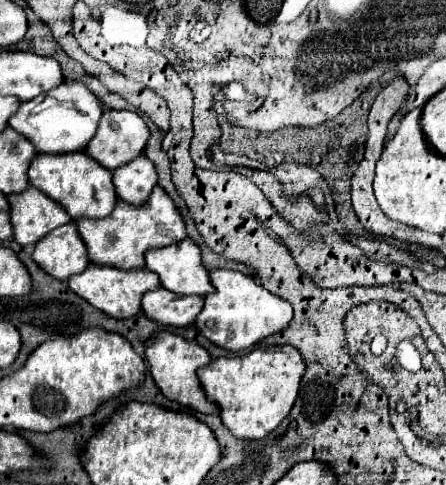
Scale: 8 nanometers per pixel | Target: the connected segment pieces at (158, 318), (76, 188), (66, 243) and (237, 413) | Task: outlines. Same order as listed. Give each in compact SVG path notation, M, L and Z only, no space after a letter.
M164 288L150 290L142 298L142 310L154 322L164 326L190 326L204 306L202 296L176 296Z
M86 152L72 154L36 154L28 170L30 184L56 200L70 214L72 220L104 218L116 206L116 190L112 186L112 172L104 170Z
M74 222L52 230L52 234L36 242L32 258L44 272L48 272L56 280L68 280L90 264L86 244L80 238Z
M268 346L236 358L216 358L212 364L198 370L198 378L208 400L220 406L220 418L226 428L238 438L260 440L274 432L290 414L304 372L306 362L296 348Z

